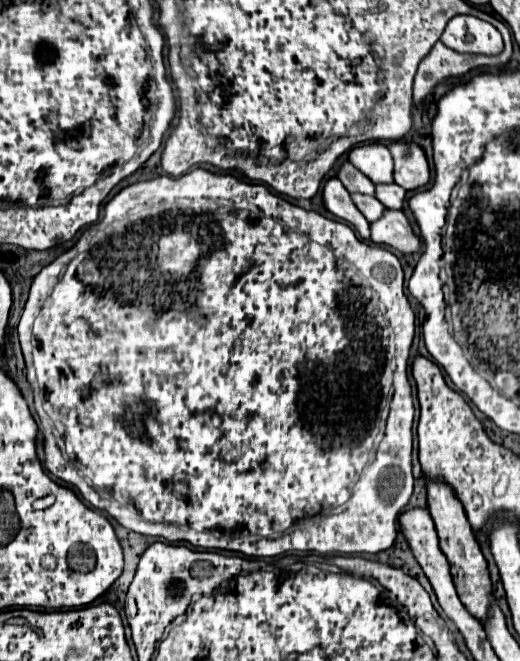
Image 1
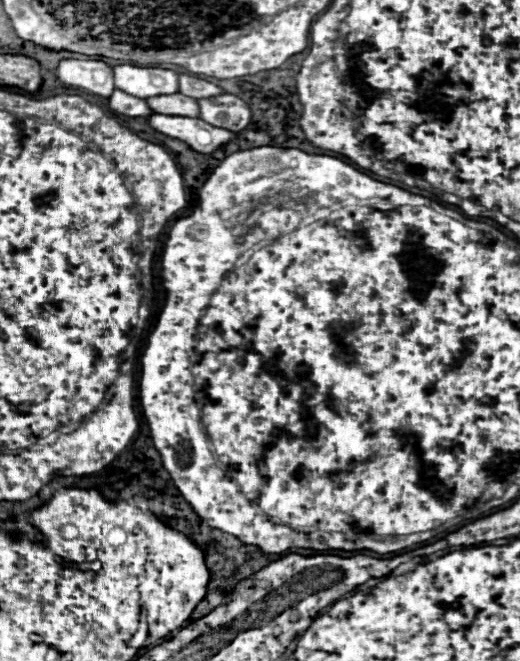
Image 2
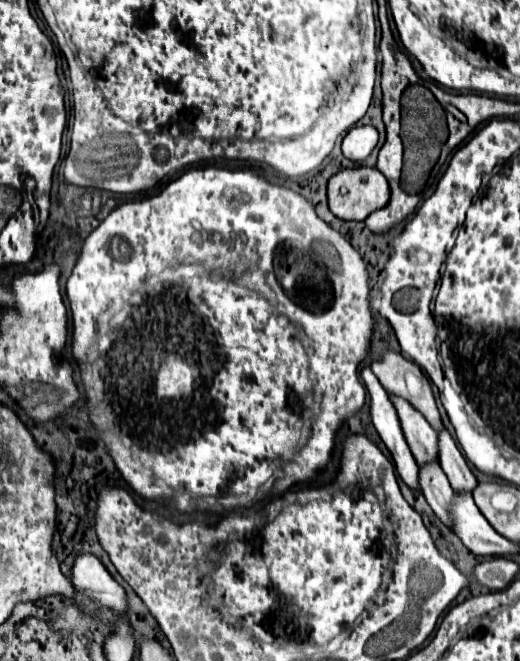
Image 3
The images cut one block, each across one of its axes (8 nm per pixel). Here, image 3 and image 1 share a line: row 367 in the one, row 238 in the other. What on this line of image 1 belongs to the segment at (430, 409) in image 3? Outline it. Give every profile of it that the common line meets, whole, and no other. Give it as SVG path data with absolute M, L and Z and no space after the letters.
M384 210L384 216L370 224L370 240L376 244L388 244L400 252L418 252L420 240L412 232L412 226L402 210Z

